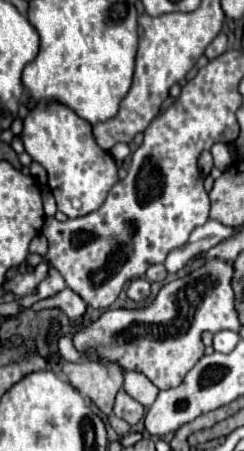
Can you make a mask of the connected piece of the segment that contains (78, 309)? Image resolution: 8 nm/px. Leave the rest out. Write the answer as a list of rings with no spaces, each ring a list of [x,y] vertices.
[[[65,287],[61,293],[49,297],[49,299],[39,299],[37,303],[33,303],[33,311],[41,311],[41,309],[61,309],[71,323],[81,323],[83,313],[85,313],[85,301],[73,293],[69,287]]]

